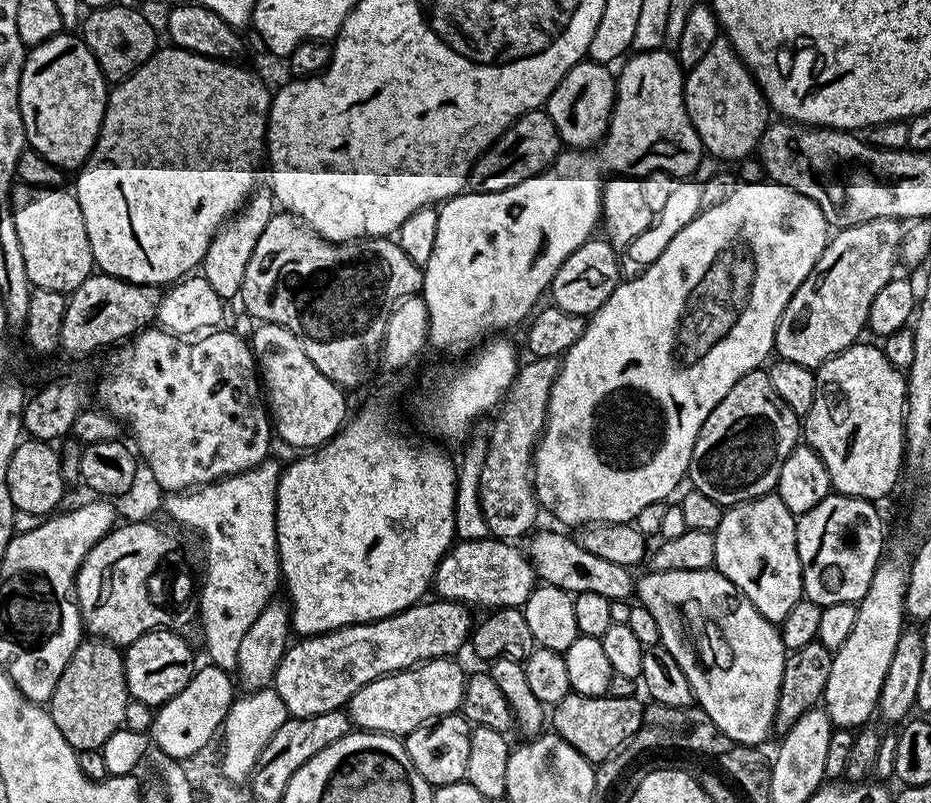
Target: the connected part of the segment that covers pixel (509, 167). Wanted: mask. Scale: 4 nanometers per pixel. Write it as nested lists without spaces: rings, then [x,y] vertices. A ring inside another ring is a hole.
[[[533,110],[517,115],[492,143],[479,153],[474,166],[468,170],[467,187],[473,192],[501,192],[526,182],[526,178],[545,172],[562,151],[560,131],[547,111]]]

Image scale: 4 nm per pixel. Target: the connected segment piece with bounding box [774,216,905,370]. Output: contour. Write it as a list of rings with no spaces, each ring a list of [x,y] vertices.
[[[879,216],[870,222],[839,229],[829,239],[822,258],[818,258],[806,282],[802,282],[802,286],[794,290],[786,310],[780,313],[780,320],[774,329],[774,352],[779,359],[798,362],[815,370],[861,339],[860,331],[868,328],[870,306],[874,306],[878,290],[882,290],[882,286],[894,279],[895,272],[892,271],[900,260],[900,243],[904,237],[904,229],[905,225],[901,221]]]

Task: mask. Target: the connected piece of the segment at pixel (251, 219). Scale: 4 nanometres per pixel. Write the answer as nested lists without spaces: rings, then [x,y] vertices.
[[[261,185],[249,196],[247,203],[240,211],[225,221],[223,227],[216,232],[215,238],[211,240],[200,272],[223,300],[230,300],[232,297],[235,299],[239,295],[250,257],[258,244],[258,239],[266,230],[267,223],[275,213],[275,193],[269,185]]]

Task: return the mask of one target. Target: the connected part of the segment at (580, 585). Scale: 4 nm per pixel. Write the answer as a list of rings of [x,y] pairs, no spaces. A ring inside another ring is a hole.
[[[560,532],[531,533],[526,544],[526,555],[532,561],[536,575],[545,584],[553,584],[573,594],[577,592],[593,592],[602,594],[607,600],[628,600],[634,592],[634,574],[632,568],[618,566],[618,562],[606,562],[606,558],[598,558],[598,554],[590,554],[579,539],[563,536]]]

